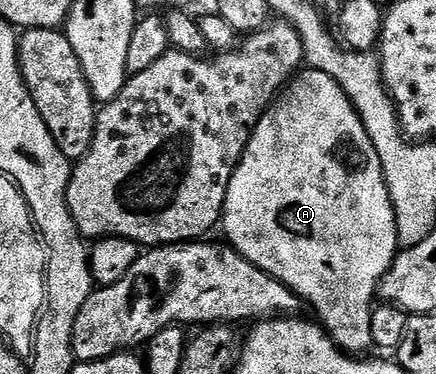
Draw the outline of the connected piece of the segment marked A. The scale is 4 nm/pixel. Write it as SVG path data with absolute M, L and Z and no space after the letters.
M304 68L299 71L284 87L282 93L265 110L260 123L252 127L248 146L240 158L236 171L226 192L226 200L222 211L222 227L227 245L239 252L243 258L250 260L258 268L262 268L270 277L276 278L284 286L288 286L301 300L308 302L320 313L319 323L331 336L332 341L344 353L364 354L373 349L370 320L374 309L373 298L377 295L380 282L392 266L398 253L396 241L395 210L392 207L390 192L387 191L386 180L383 178L382 164L374 150L370 136L359 118L359 112L352 106L346 92L326 72Z

